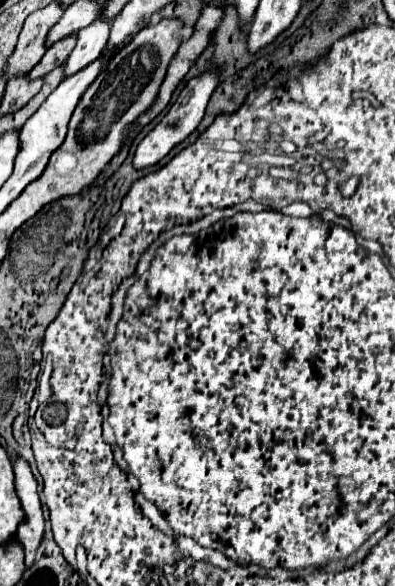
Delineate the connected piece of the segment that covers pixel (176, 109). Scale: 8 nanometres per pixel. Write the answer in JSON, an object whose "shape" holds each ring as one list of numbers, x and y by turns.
{"shape":[[206,72,206,74,202,74,202,76,194,78,194,80,190,80,190,82,184,86,184,90,180,92,178,100,176,100,176,102,172,104,172,108,168,110,168,114,162,118,162,122,160,122,152,132,148,132,148,134,144,136,144,140,138,144,136,154,134,154,134,160,132,160,132,166,134,166,136,170,150,168,150,166,158,164,174,146,178,146,180,142,184,142,184,140,196,130,196,126,200,124,200,120,202,120,202,116,204,116,204,110,206,110,206,104,208,104,208,100,210,100,210,96,212,96,212,92,214,92,216,86,218,86,218,74,214,74,214,72,212,72,212,74]]}

